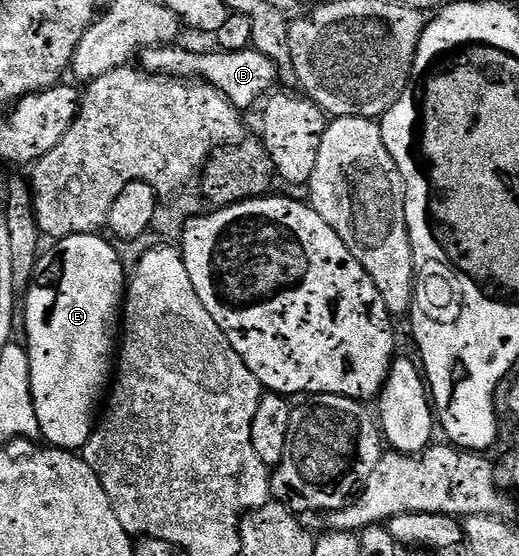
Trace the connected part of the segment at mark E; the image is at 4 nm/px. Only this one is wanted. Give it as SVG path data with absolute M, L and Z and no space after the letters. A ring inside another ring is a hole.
M100 233L91 235L71 235L65 239L53 242L52 248L45 250L36 262L36 268L32 274L32 283L22 299L22 319L24 315L24 331L28 334L26 346L28 360L30 361L30 389L34 401L34 413L38 417L40 434L45 444L60 448L61 451L79 452L87 445L92 430L98 425L98 408L105 398L110 387L110 380L114 375L114 352L118 347L118 332L122 327L122 304L126 294L126 268L120 263L120 252L111 243L104 240Z

